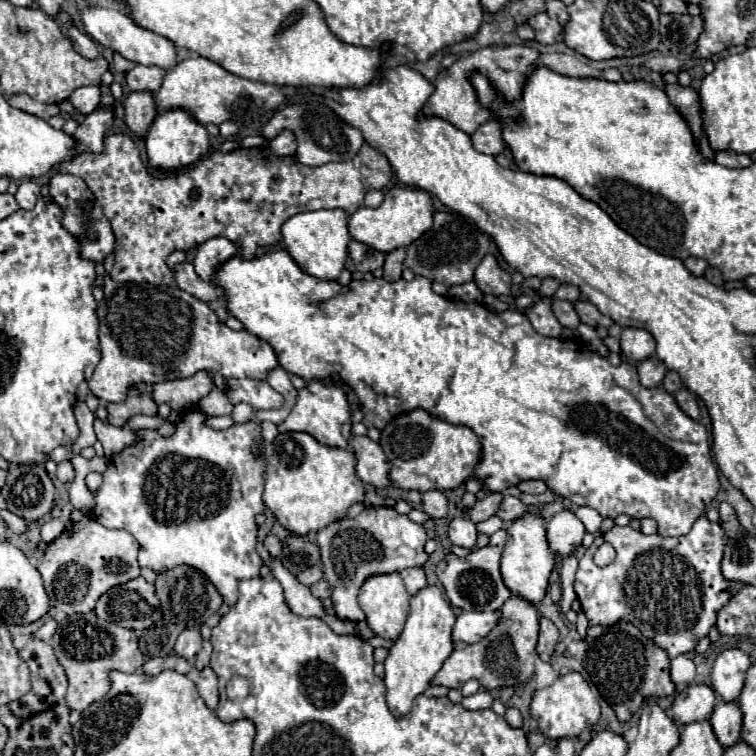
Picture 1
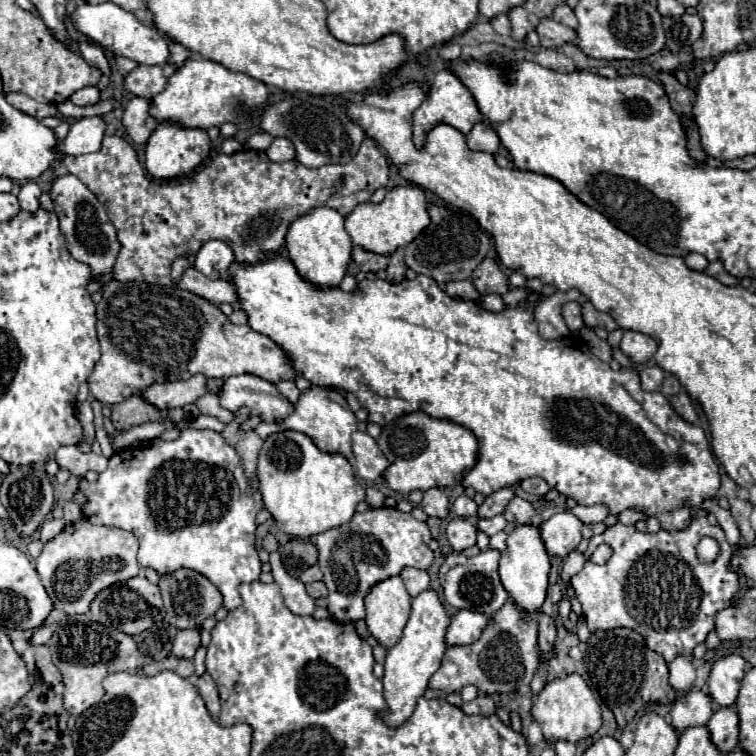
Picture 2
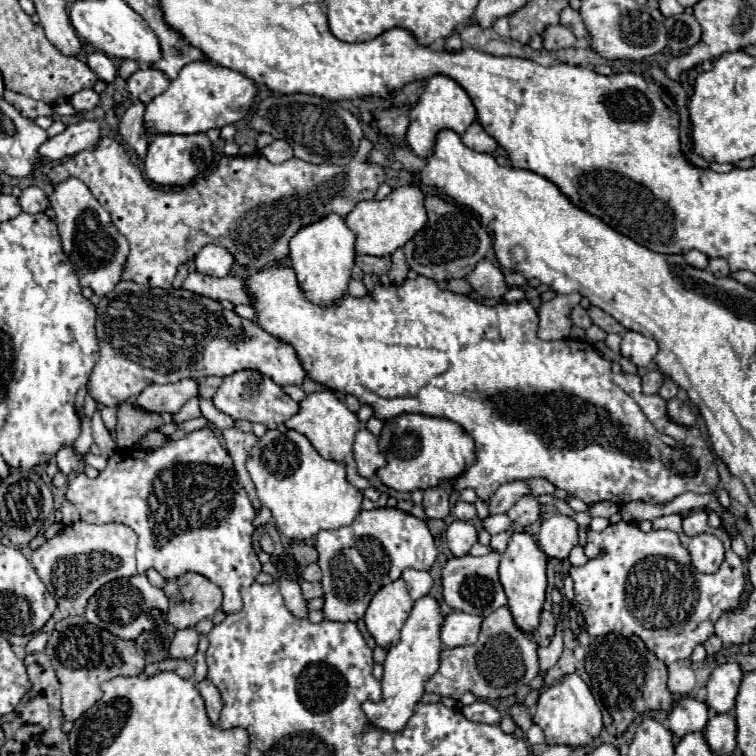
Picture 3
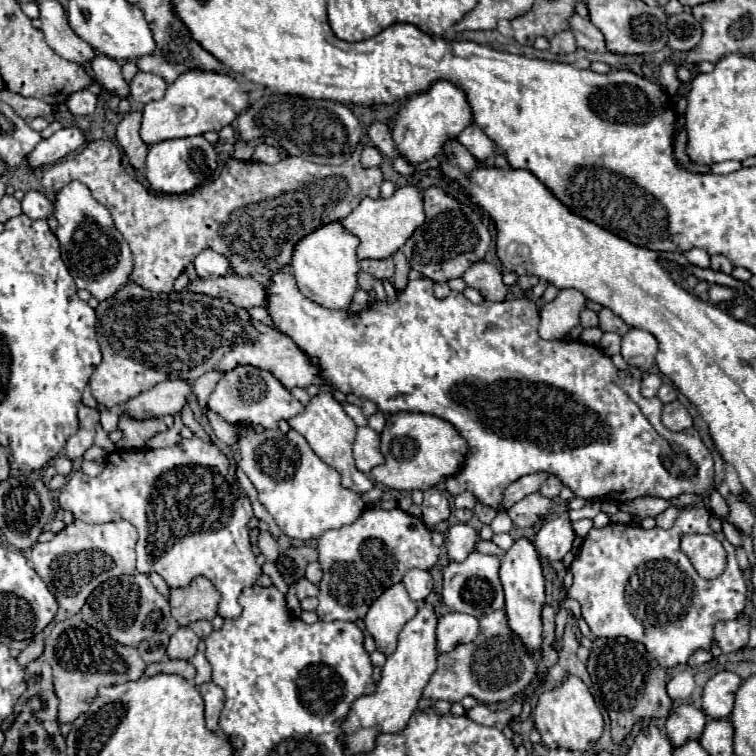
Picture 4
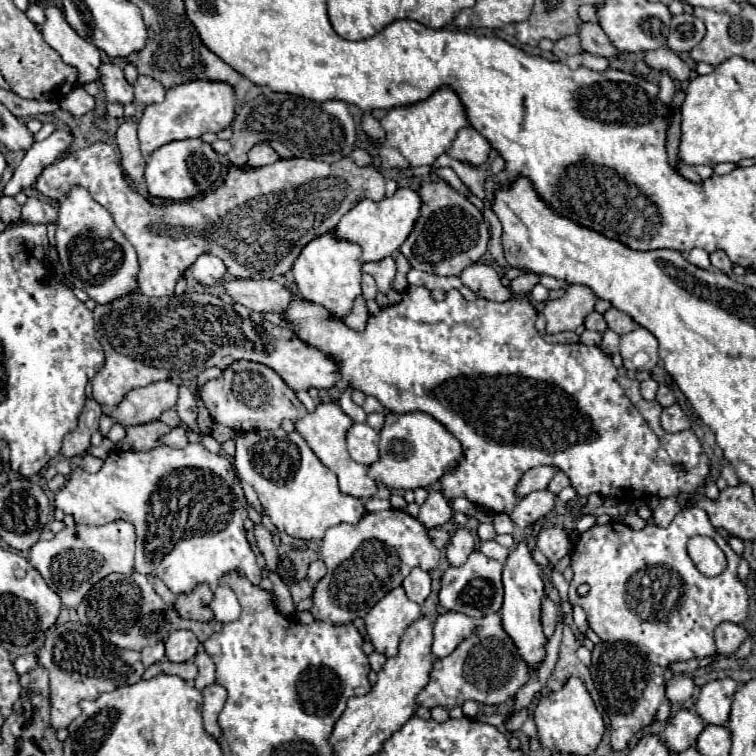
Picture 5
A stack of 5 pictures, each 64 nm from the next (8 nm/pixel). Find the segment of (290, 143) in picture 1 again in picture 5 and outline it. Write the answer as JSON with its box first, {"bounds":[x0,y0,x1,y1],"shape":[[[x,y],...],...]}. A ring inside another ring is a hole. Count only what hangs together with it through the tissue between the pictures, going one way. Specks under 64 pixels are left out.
{"bounds":[248,144,280,168],"shape":[[[256,144],[248,152],[248,164],[252,168],[260,168],[260,166],[266,166],[266,164],[274,164],[276,160],[280,160],[280,156],[270,148],[270,144]]]}

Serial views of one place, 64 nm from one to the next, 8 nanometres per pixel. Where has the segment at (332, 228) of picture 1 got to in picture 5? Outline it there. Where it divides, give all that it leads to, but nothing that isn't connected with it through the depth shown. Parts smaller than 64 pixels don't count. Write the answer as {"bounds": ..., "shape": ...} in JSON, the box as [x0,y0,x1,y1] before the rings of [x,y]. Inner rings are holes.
{"bounds":[292,234,362,318],"shape":[[[332,234],[320,236],[304,246],[304,252],[298,256],[292,274],[298,286],[298,292],[308,302],[320,304],[326,310],[334,312],[336,318],[344,318],[350,314],[354,300],[362,294],[360,280],[362,280],[362,262],[360,262],[360,246],[336,240]]]}

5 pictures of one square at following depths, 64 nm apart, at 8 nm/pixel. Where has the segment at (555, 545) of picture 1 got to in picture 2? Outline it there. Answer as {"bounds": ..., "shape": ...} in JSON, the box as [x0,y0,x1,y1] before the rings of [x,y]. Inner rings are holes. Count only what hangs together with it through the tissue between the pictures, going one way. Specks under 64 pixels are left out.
{"bounds":[540,512,582,556],"shape":[[[560,512],[544,520],[540,526],[540,538],[546,546],[546,552],[552,556],[568,556],[578,548],[582,540],[582,522],[572,512]]]}

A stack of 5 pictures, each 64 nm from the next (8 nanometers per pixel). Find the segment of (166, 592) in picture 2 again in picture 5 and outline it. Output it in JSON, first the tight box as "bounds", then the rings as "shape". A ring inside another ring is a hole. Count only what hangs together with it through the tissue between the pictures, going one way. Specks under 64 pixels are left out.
{"bounds":[174,584,214,622],"shape":[[[200,584],[192,594],[188,594],[188,596],[180,594],[174,608],[180,612],[182,618],[198,620],[198,622],[210,622],[210,620],[214,620],[212,610],[208,608],[210,600],[212,600],[210,588],[206,584]]]}

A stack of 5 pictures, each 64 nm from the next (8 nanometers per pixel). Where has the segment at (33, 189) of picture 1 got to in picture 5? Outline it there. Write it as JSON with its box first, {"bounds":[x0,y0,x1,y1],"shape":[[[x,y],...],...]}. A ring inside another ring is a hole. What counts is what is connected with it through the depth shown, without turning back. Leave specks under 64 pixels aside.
{"bounds":[22,198,58,224],"shape":[[[28,198],[28,202],[22,206],[22,220],[24,224],[56,224],[58,208],[42,198]]]}

